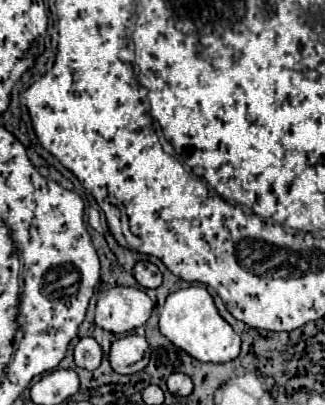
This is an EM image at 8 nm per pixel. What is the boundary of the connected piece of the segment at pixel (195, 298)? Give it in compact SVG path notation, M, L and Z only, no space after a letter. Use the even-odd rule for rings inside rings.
M189 286L189 288L169 294L165 300L165 306L159 314L159 330L177 348L185 350L191 358L201 360L201 362L225 364L225 362L235 360L241 352L241 338L219 316L211 294L203 286Z

